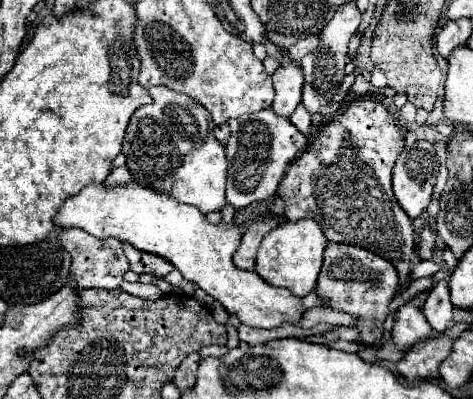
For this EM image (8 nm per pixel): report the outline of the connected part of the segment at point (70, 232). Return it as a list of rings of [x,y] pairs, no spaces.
[[[71,227],[71,229],[63,229],[59,233],[59,243],[63,245],[63,249],[71,255],[71,271],[69,271],[69,279],[73,279],[81,289],[89,289],[89,287],[97,287],[97,289],[117,289],[123,281],[123,273],[129,269],[129,263],[123,255],[123,247],[121,241],[117,239],[97,239],[93,235],[89,235],[87,231],[79,229],[79,227]]]

